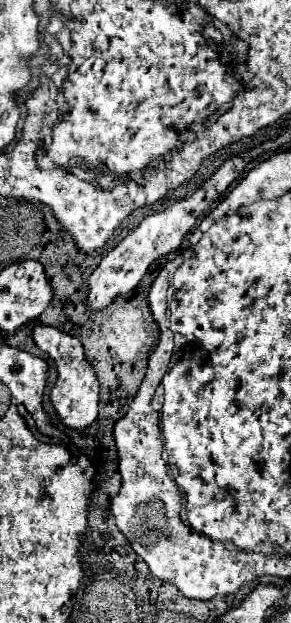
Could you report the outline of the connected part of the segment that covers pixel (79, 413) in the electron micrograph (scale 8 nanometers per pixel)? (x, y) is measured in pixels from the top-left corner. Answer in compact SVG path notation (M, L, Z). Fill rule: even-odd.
M38 325L34 327L34 333L32 333L36 345L50 355L50 359L54 361L56 365L56 371L58 371L58 381L56 385L52 387L52 393L50 393L50 399L52 399L52 405L54 409L58 411L62 423L66 427L72 427L72 429L82 429L82 427L88 427L96 417L98 417L98 393L100 393L100 383L96 379L96 373L94 373L94 367L88 363L86 355L84 355L84 345L80 339L64 333L62 329L56 329L56 327L46 327L46 325Z

